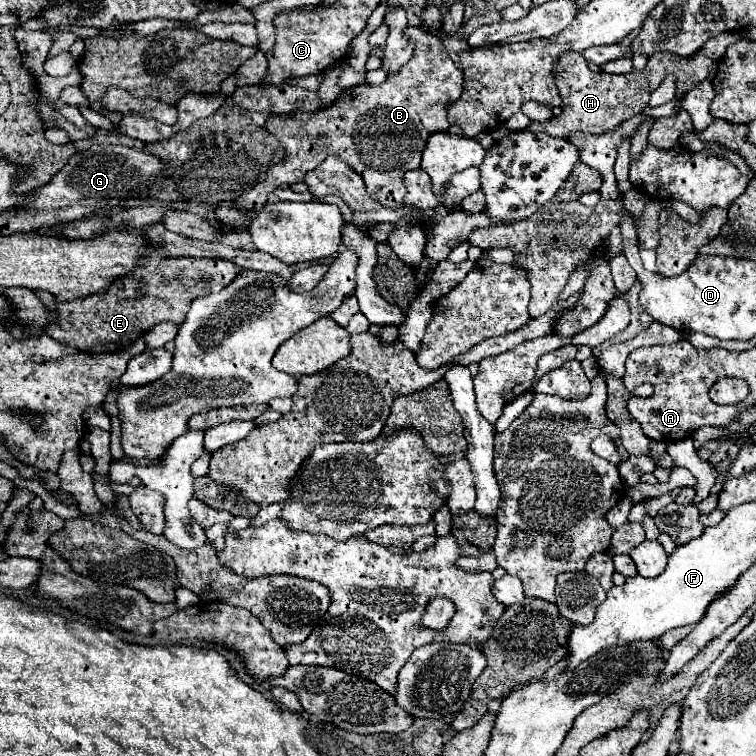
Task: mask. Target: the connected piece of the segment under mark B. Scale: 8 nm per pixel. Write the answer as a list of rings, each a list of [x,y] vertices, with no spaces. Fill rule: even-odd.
[[[408,25],[404,35],[414,41],[414,53],[410,61],[404,63],[398,73],[388,75],[382,85],[362,83],[344,89],[338,101],[314,113],[296,111],[292,115],[268,117],[266,131],[284,143],[284,161],[272,165],[268,177],[258,187],[234,201],[236,207],[262,209],[274,187],[300,183],[324,157],[342,155],[342,159],[362,175],[368,193],[376,201],[388,209],[398,209],[406,191],[402,175],[408,169],[420,167],[422,151],[432,133],[448,131],[448,107],[462,95],[462,71],[448,57],[442,39],[416,25]]]

